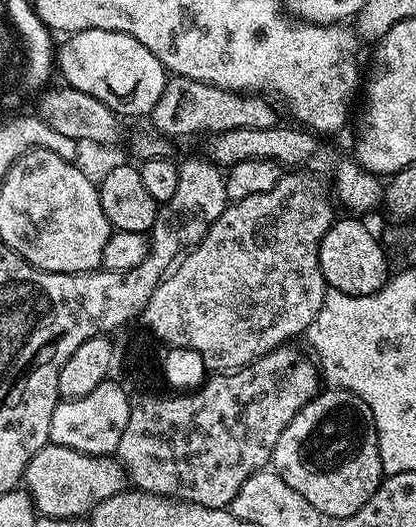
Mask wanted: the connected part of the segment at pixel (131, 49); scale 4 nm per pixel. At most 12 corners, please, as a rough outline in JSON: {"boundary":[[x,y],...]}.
{"boundary":[[92,29],[56,50],[62,82],[125,119],[152,114],[167,71],[139,39]]}

